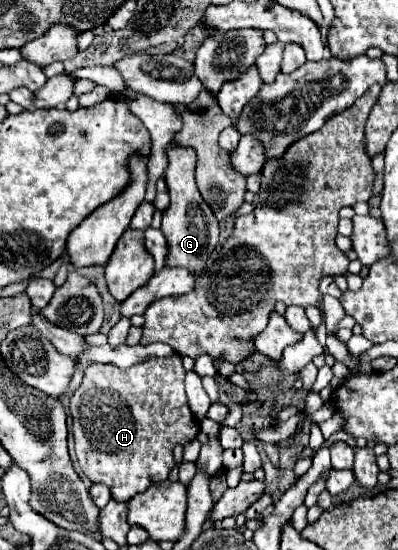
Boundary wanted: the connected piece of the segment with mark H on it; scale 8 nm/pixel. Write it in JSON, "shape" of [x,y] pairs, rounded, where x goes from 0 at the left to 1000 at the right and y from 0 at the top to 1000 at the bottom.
{"shape":[[[430,647],[420,655],[369,655],[329,669],[299,669],[289,662],[224,662],[209,673],[209,695],[173,727],[188,822],[209,862],[229,876],[269,880],[289,909],[319,913],[339,898],[369,891],[369,884],[420,873],[425,855],[440,847],[435,815],[445,807],[465,811],[495,800],[505,778],[470,735],[460,695],[465,669],[450,647]]]}

